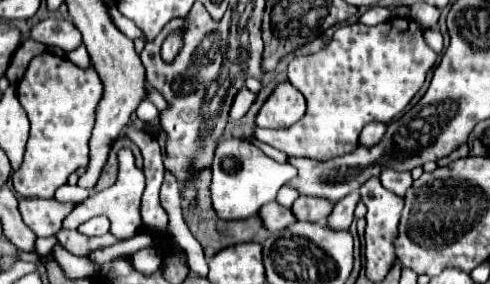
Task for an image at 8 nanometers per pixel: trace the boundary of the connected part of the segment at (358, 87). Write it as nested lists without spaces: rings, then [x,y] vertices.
[[[391,18],[375,26],[345,24],[337,28],[331,42],[327,42],[325,48],[321,48],[315,54],[295,56],[289,62],[287,78],[293,86],[297,86],[297,90],[301,90],[301,94],[307,100],[305,116],[295,126],[289,126],[283,130],[253,128],[255,138],[285,152],[287,156],[329,160],[335,156],[349,154],[351,150],[357,148],[357,138],[363,126],[371,122],[389,124],[423,86],[427,72],[433,68],[437,60],[437,54],[425,42],[425,30],[427,28],[423,24],[409,18]]]

